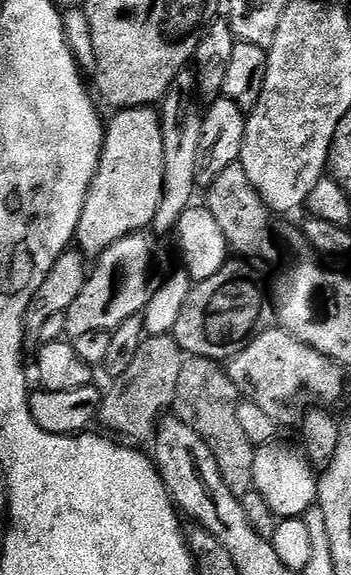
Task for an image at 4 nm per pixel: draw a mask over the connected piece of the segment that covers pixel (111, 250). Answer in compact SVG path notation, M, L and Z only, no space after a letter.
M133 234L114 242L101 256L95 257L82 290L64 313L64 330L69 337L95 332L111 333L131 316L143 313L148 303L148 271L152 268L152 244L144 234Z

